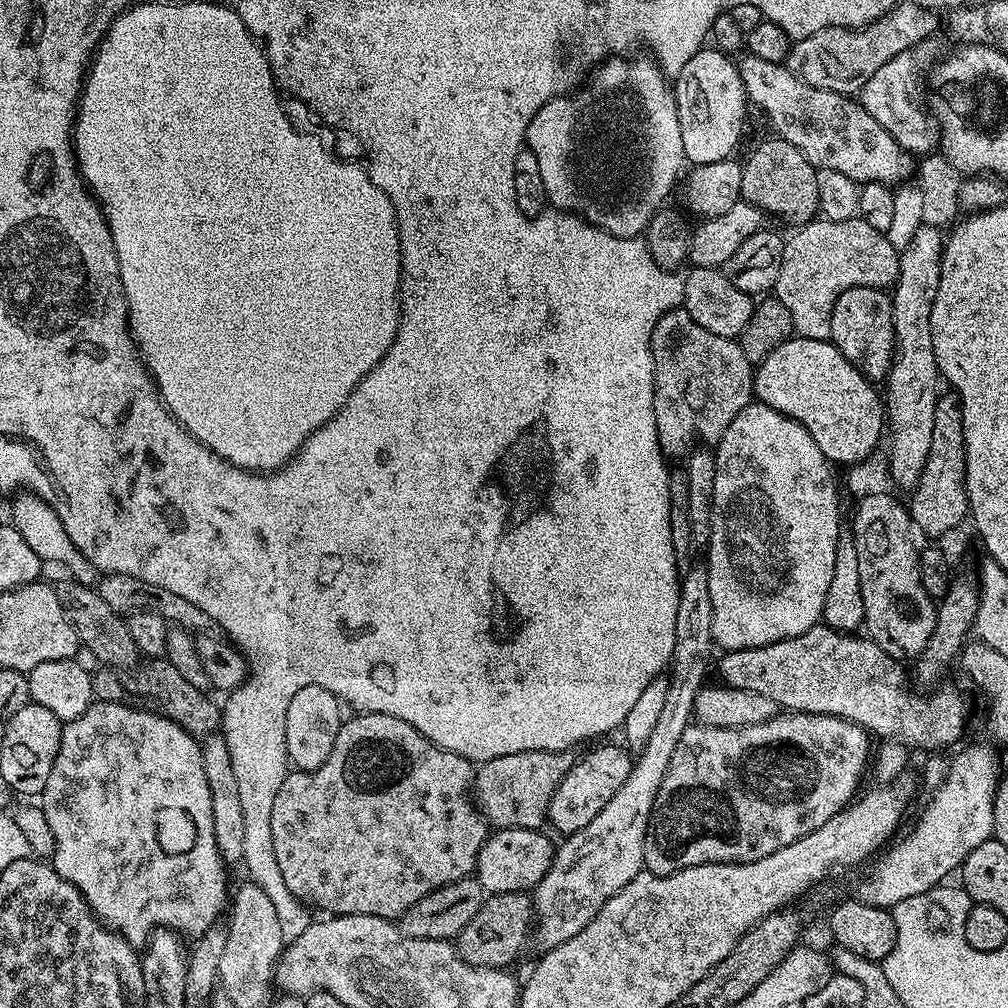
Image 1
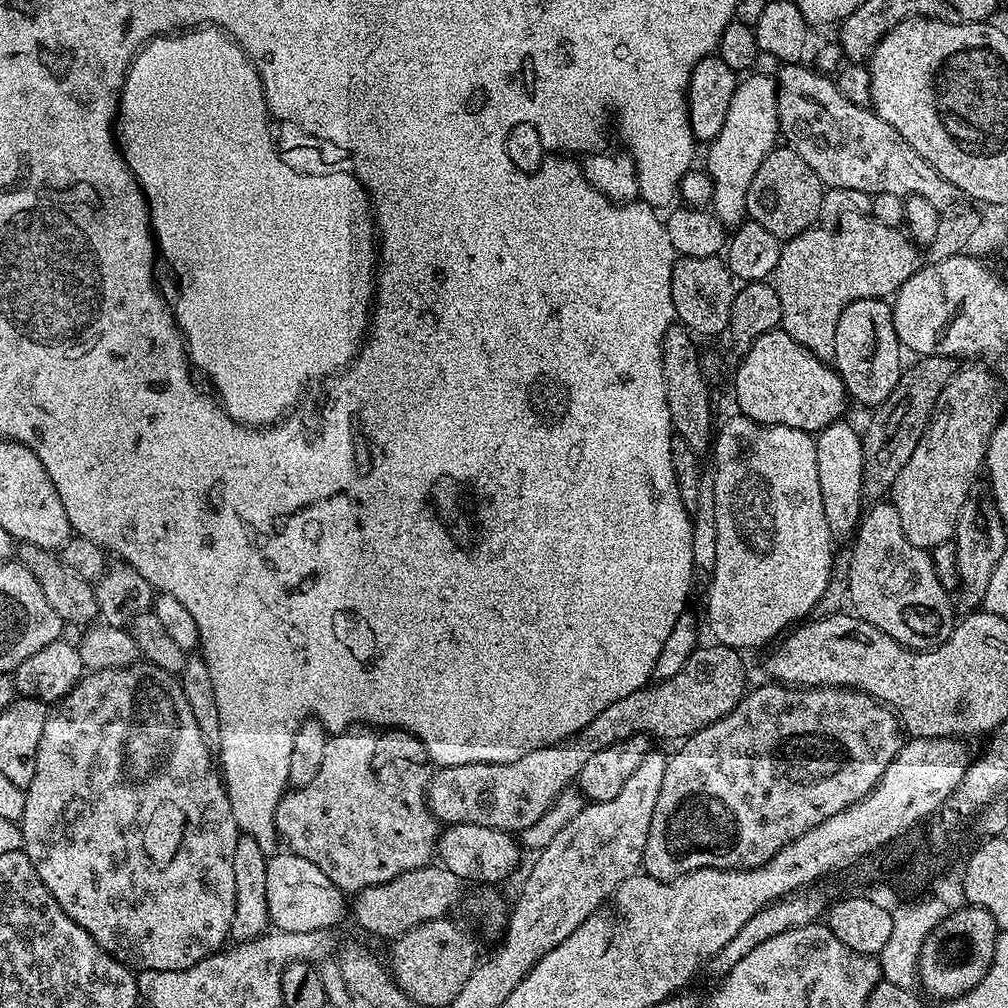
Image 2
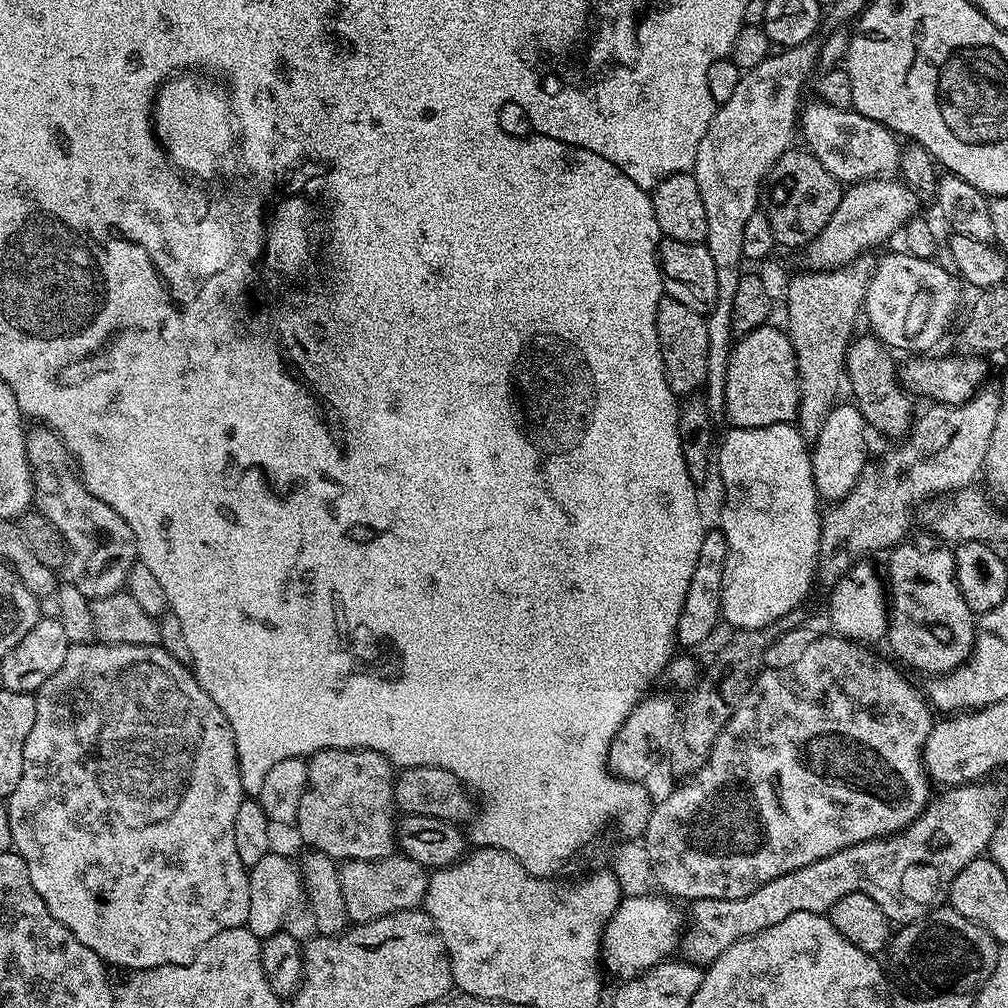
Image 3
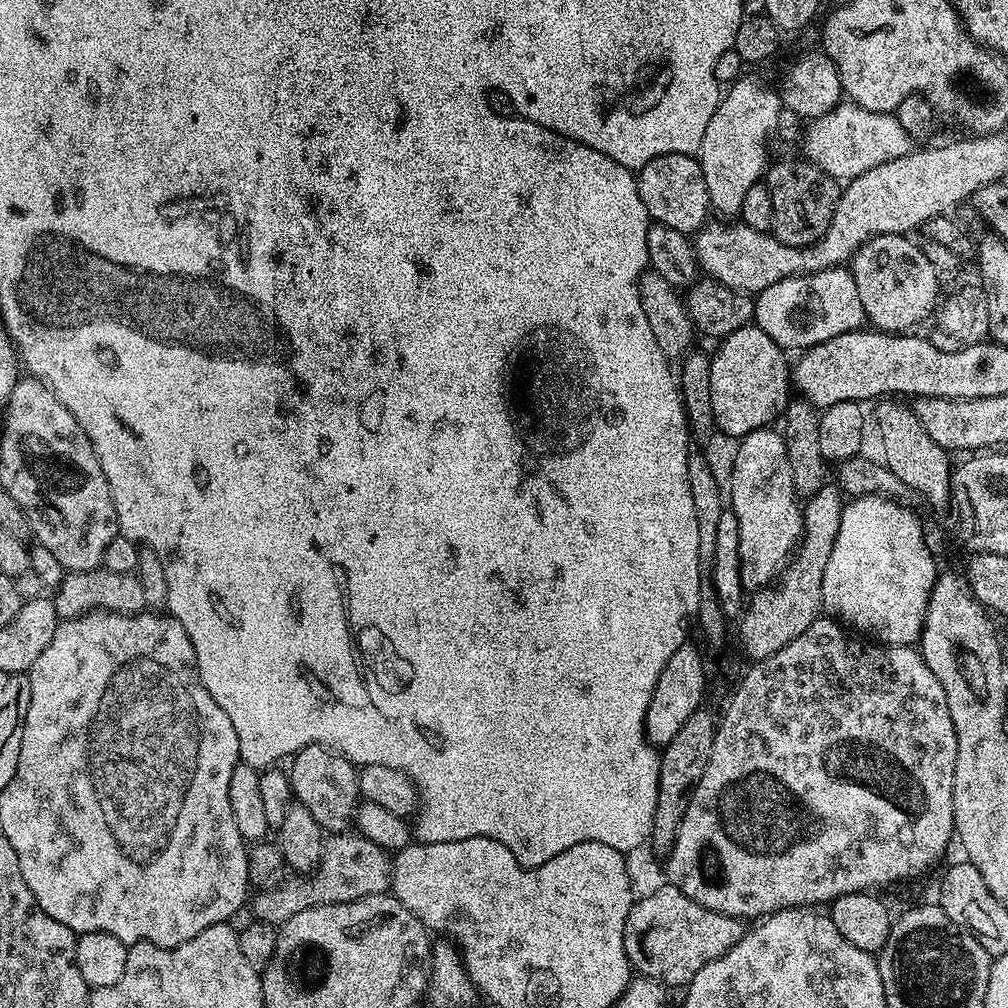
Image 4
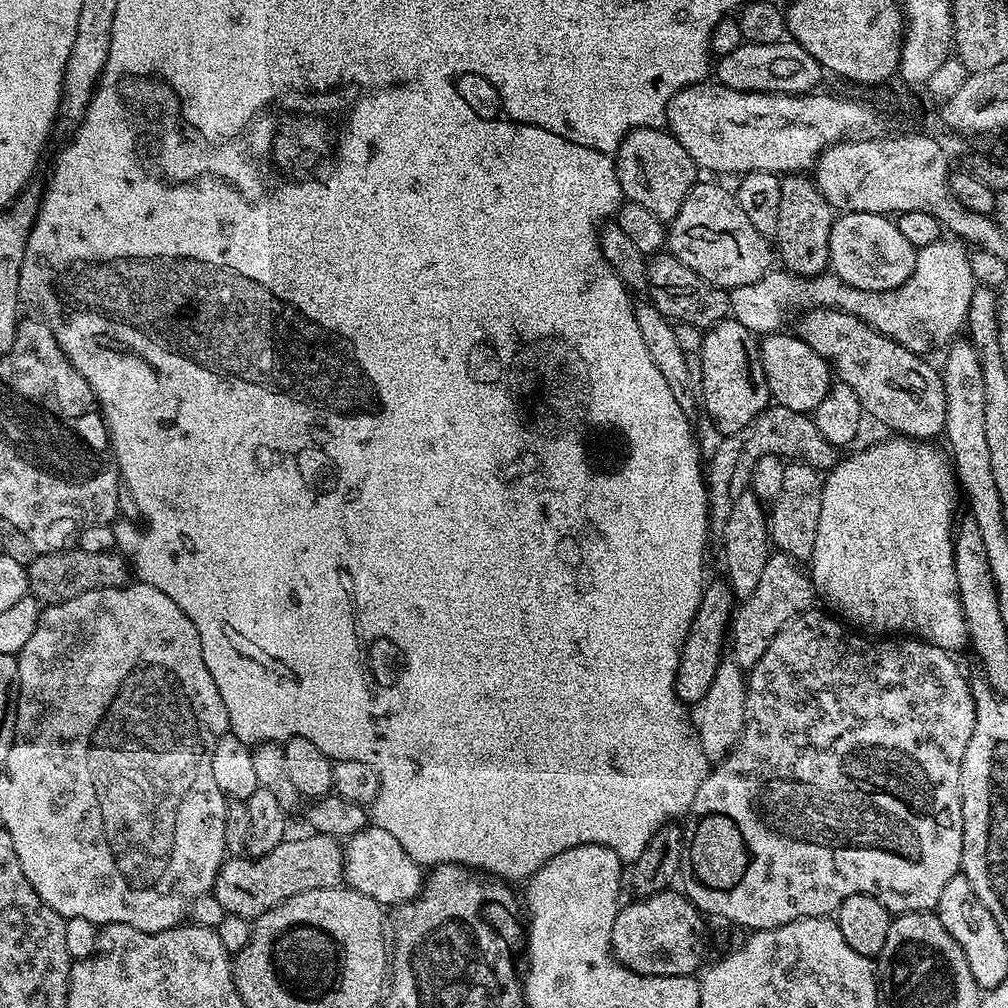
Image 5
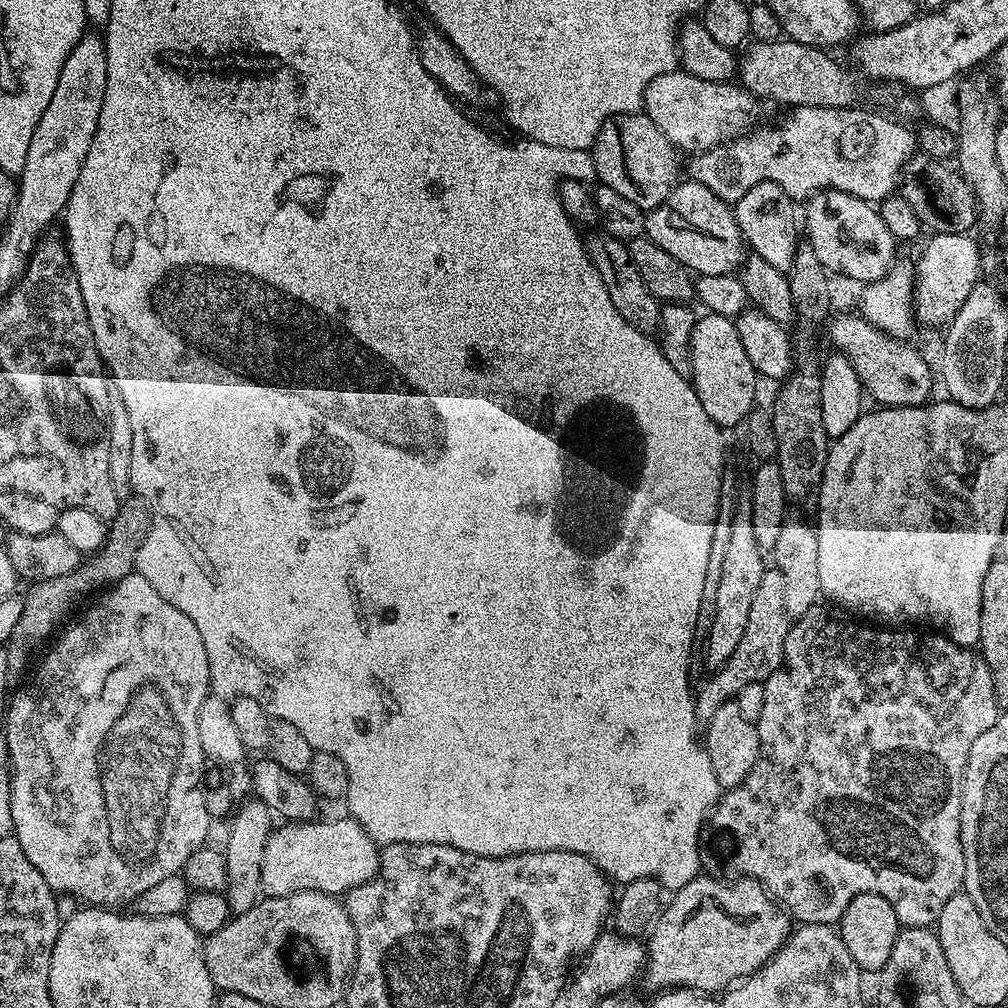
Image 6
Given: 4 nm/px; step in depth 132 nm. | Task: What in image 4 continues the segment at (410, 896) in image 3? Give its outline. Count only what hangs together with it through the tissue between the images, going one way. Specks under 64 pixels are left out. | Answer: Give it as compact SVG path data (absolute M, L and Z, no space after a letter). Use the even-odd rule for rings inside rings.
M355 831L337 832L325 839L324 853L315 872L307 878L292 874L272 888L257 891L251 897L250 909L255 919L279 926L294 918L294 914L319 904L345 904L387 893L391 878L392 861L389 853Z

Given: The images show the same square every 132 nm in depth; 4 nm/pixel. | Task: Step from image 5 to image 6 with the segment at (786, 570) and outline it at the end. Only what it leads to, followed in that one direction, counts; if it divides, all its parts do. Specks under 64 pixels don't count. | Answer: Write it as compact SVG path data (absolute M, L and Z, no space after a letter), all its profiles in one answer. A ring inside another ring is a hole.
M769 567L762 574L762 582L758 585L758 591L754 594L753 602L750 606L750 615L746 622L746 630L742 634L738 647L734 649L734 654L720 668L711 673L712 677L704 684L704 696L711 702L728 702L739 694L743 688L748 688L751 684L763 685L764 681L774 674L774 670L780 668L780 663L784 661L784 640L788 636L790 627L790 617L786 614L786 601L783 600L782 574L779 568Z

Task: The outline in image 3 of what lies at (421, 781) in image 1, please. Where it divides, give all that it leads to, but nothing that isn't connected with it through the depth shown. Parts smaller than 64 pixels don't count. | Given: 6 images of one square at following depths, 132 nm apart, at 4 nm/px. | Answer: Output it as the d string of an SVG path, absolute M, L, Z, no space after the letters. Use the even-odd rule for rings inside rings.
M327 748L321 752L314 752L308 760L308 785L302 794L302 802L298 802L298 818L294 825L295 831L300 831L300 836L308 843L307 847L309 849L326 854L331 860L337 862L346 860L381 860L384 856L393 855L394 849L397 847L396 825L398 823L398 809L394 798L395 785L394 765L381 752L366 750L365 748Z

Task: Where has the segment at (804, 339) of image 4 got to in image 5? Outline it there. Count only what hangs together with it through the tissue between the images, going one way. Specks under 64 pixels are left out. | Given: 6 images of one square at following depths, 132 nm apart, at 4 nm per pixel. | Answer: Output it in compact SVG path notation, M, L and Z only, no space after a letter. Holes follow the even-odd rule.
M942 238L930 246L919 249L916 254L916 265L906 282L894 290L885 292L867 292L852 288L849 284L838 279L835 274L821 274L819 276L802 277L787 270L769 270L758 282L750 286L738 286L728 292L728 307L731 315L741 324L746 326L753 334L767 334L778 332L785 327L784 319L788 312L809 308L837 308L843 312L854 314L865 320L876 332L881 332L897 340L906 350L929 354L935 348L947 349L957 339L956 336L965 327L968 319L968 307L972 291L978 286L974 274L970 270L968 257L969 249L961 241L955 238Z

